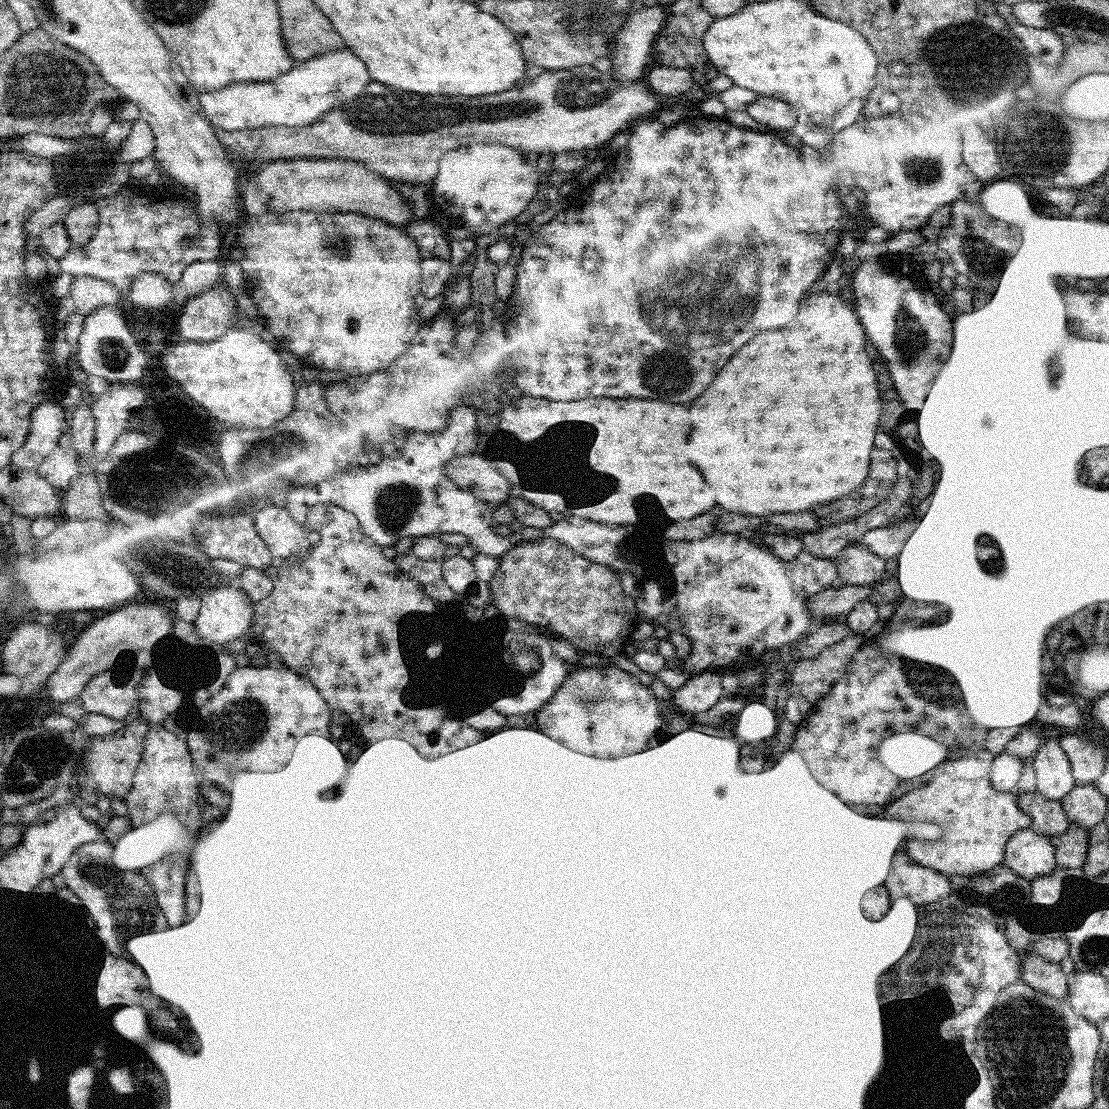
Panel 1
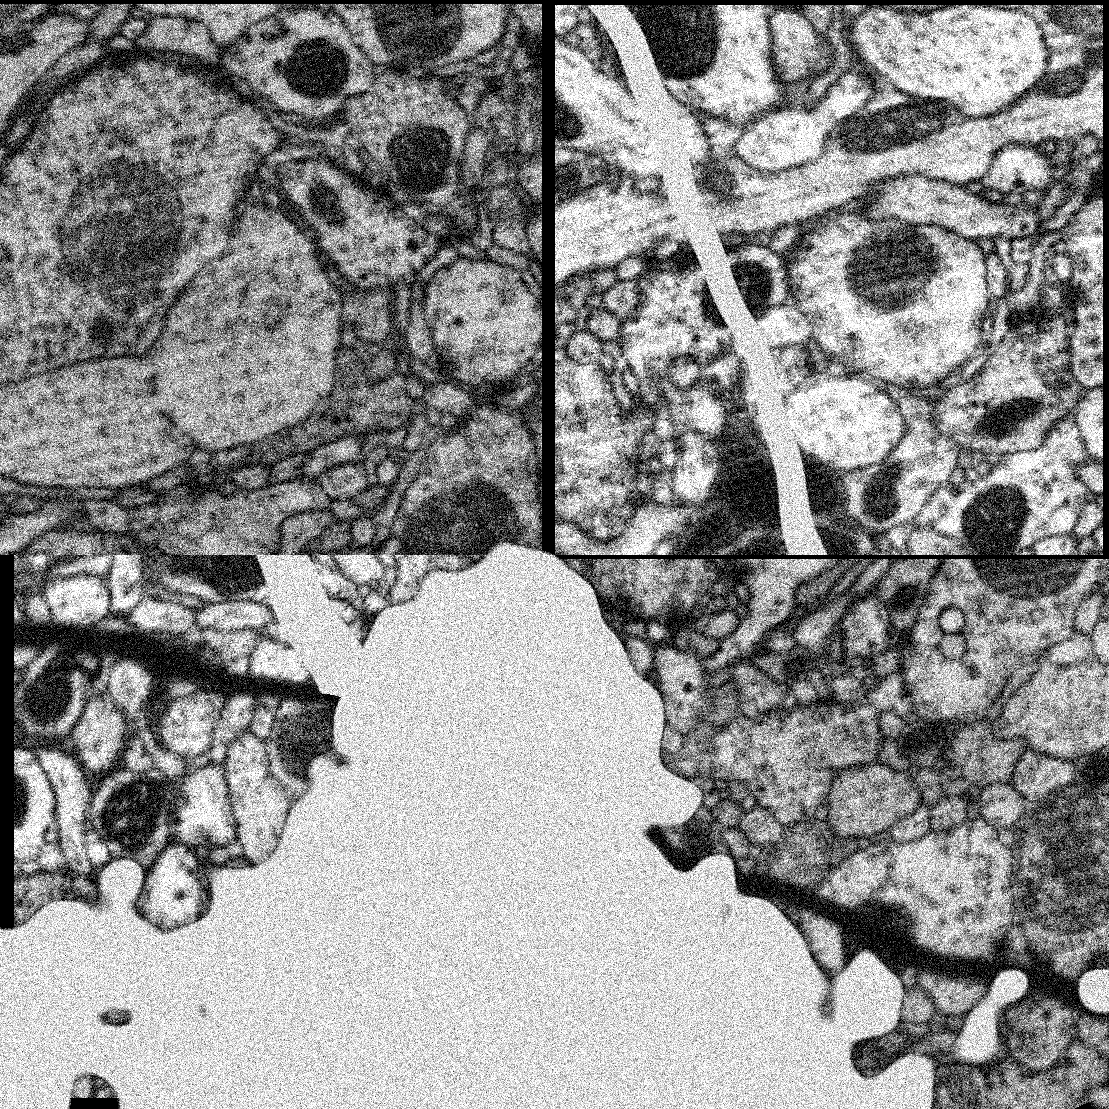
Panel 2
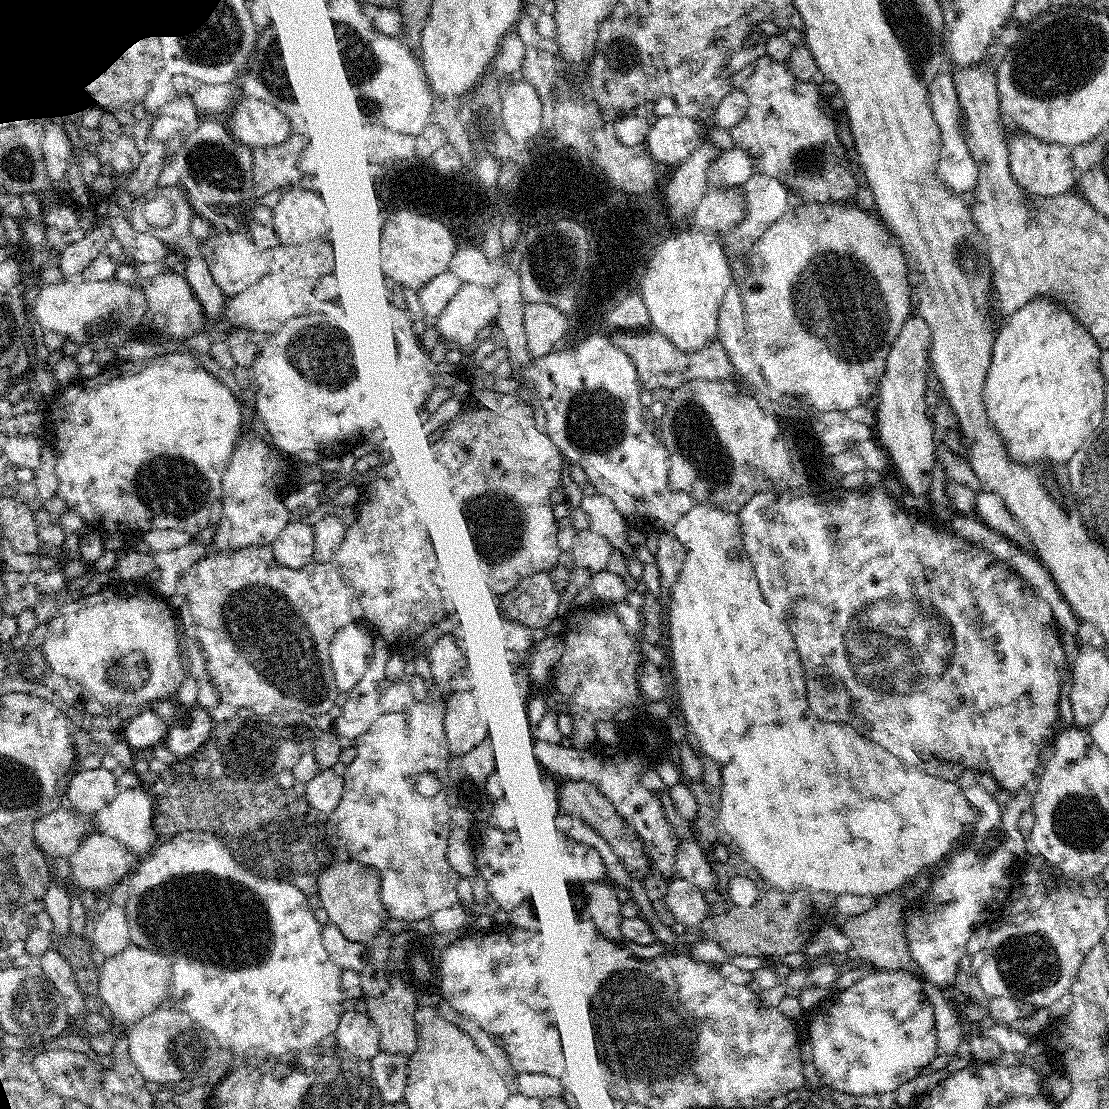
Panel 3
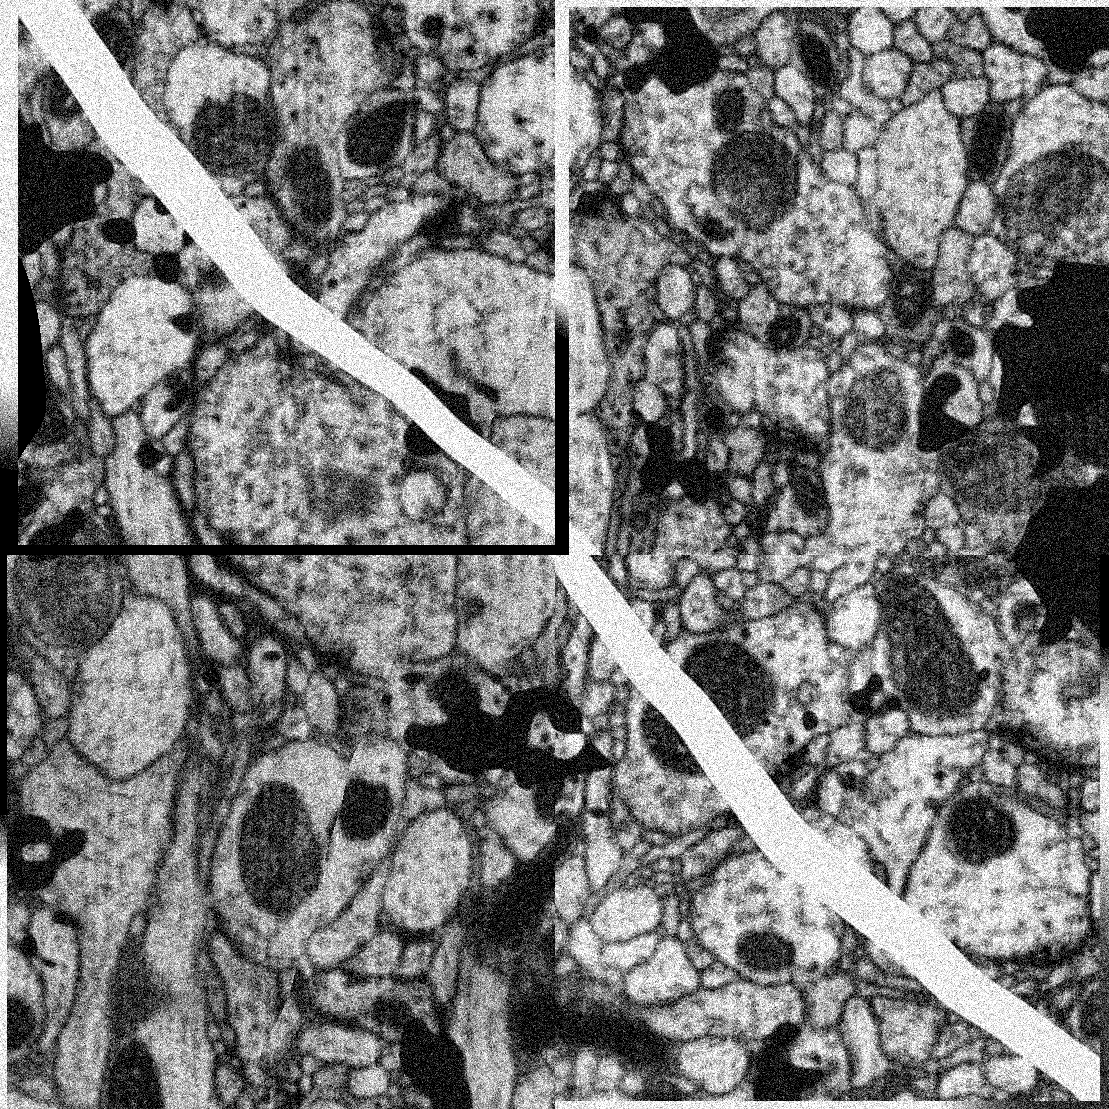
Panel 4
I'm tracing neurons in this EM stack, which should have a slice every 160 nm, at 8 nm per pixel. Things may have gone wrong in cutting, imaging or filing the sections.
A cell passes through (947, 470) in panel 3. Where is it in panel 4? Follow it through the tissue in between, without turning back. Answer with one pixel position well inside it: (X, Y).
(234, 680)

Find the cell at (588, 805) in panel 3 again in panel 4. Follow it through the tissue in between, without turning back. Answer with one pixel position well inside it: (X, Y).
(746, 445)

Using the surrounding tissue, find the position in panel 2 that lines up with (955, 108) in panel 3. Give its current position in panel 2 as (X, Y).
(708, 128)

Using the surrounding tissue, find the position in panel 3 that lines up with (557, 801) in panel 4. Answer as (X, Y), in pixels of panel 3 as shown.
(576, 403)

